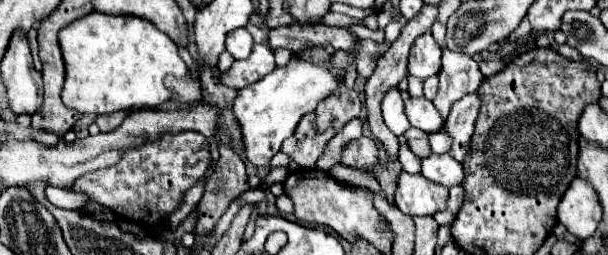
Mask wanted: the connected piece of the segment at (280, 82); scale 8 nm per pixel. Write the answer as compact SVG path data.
M356 41L352 51L336 51L330 57L328 65L294 57L286 67L278 67L264 79L238 91L234 99L234 115L242 125L246 157L256 167L264 167L270 163L270 159L280 151L282 141L294 133L302 115L314 111L320 101L338 93L338 85L344 79L348 65L352 65L360 55L360 49L362 41Z

